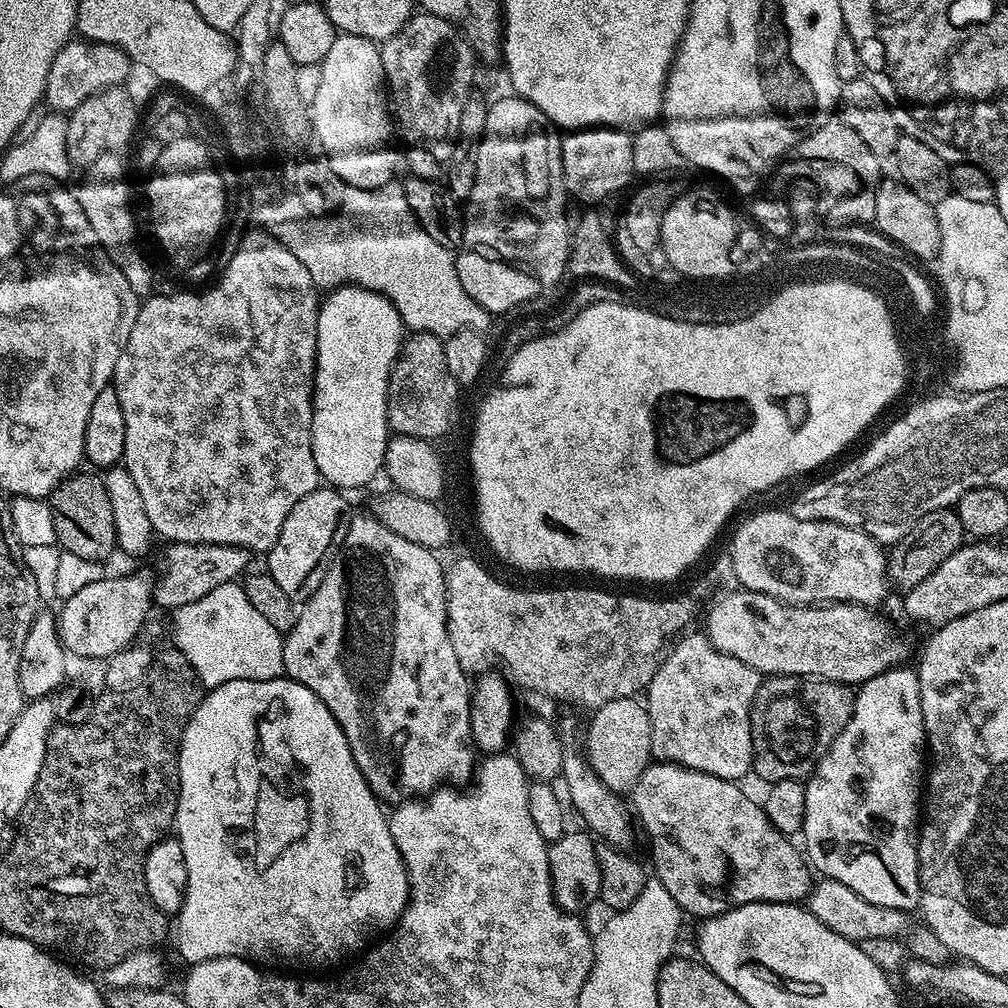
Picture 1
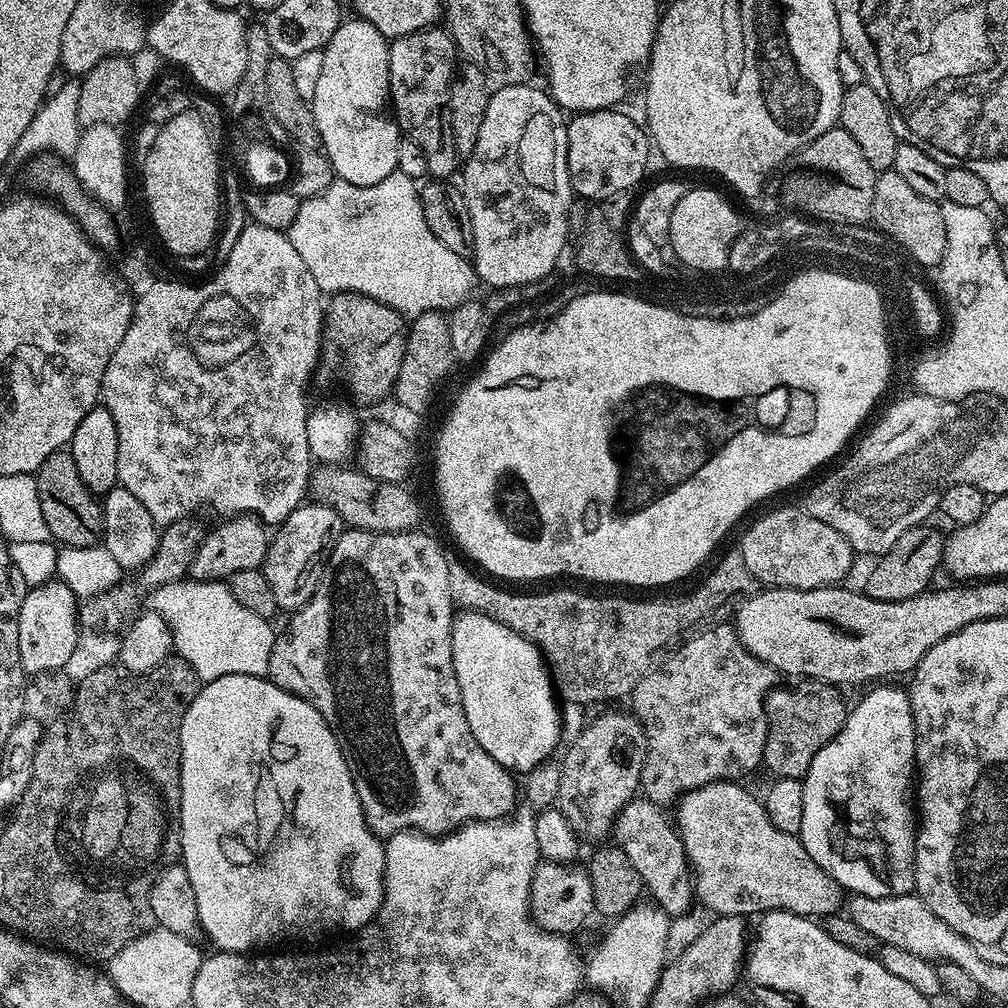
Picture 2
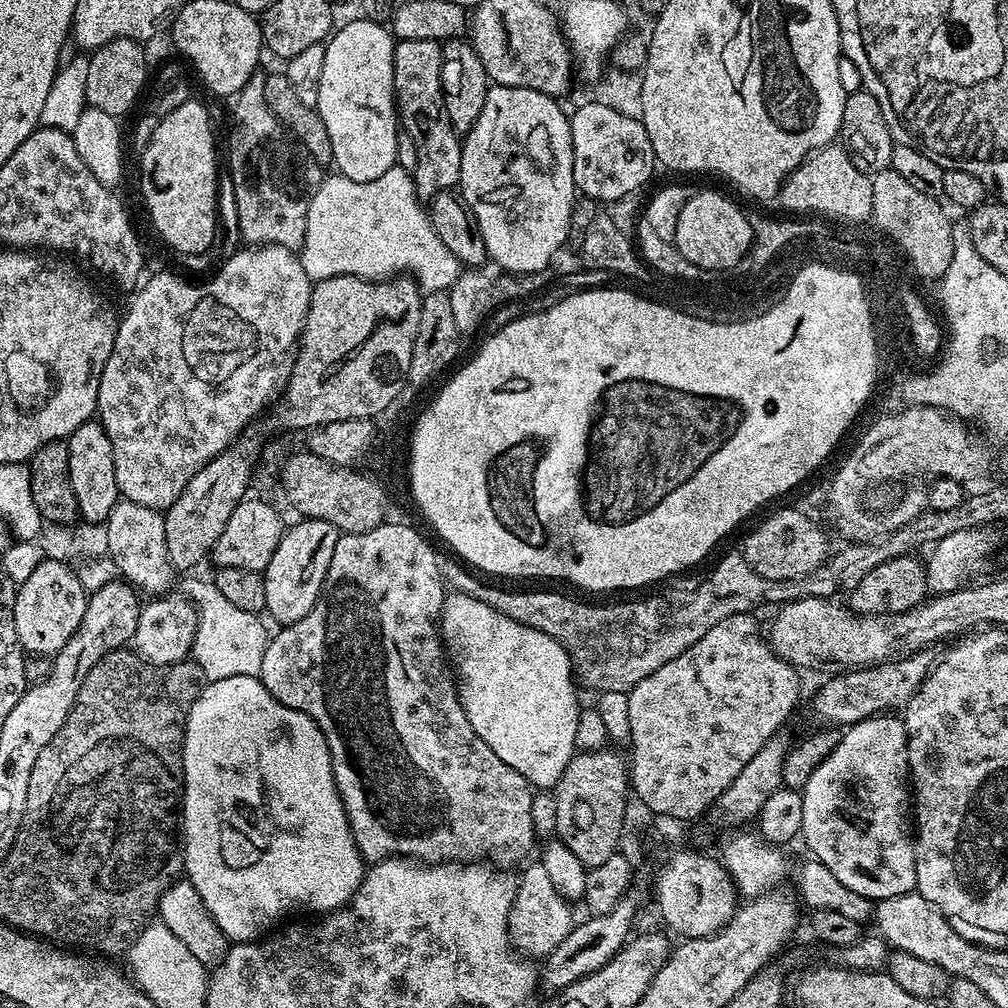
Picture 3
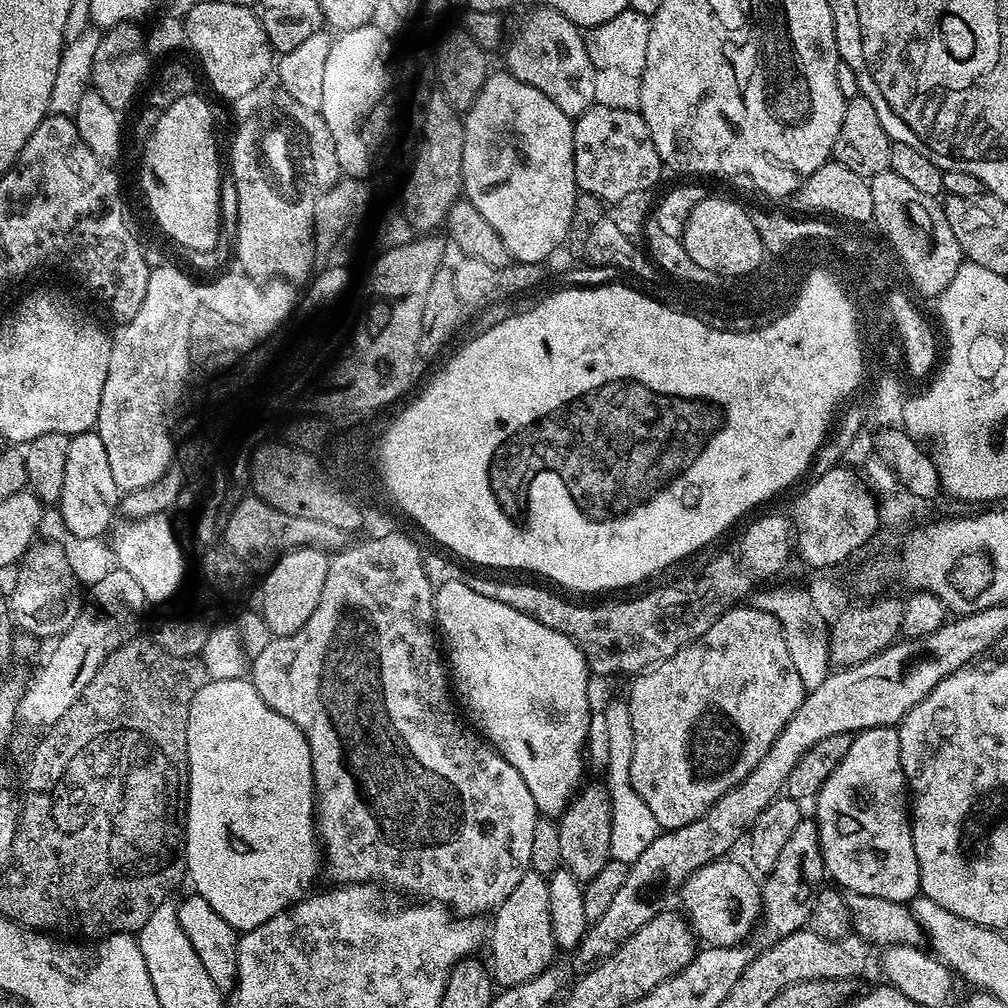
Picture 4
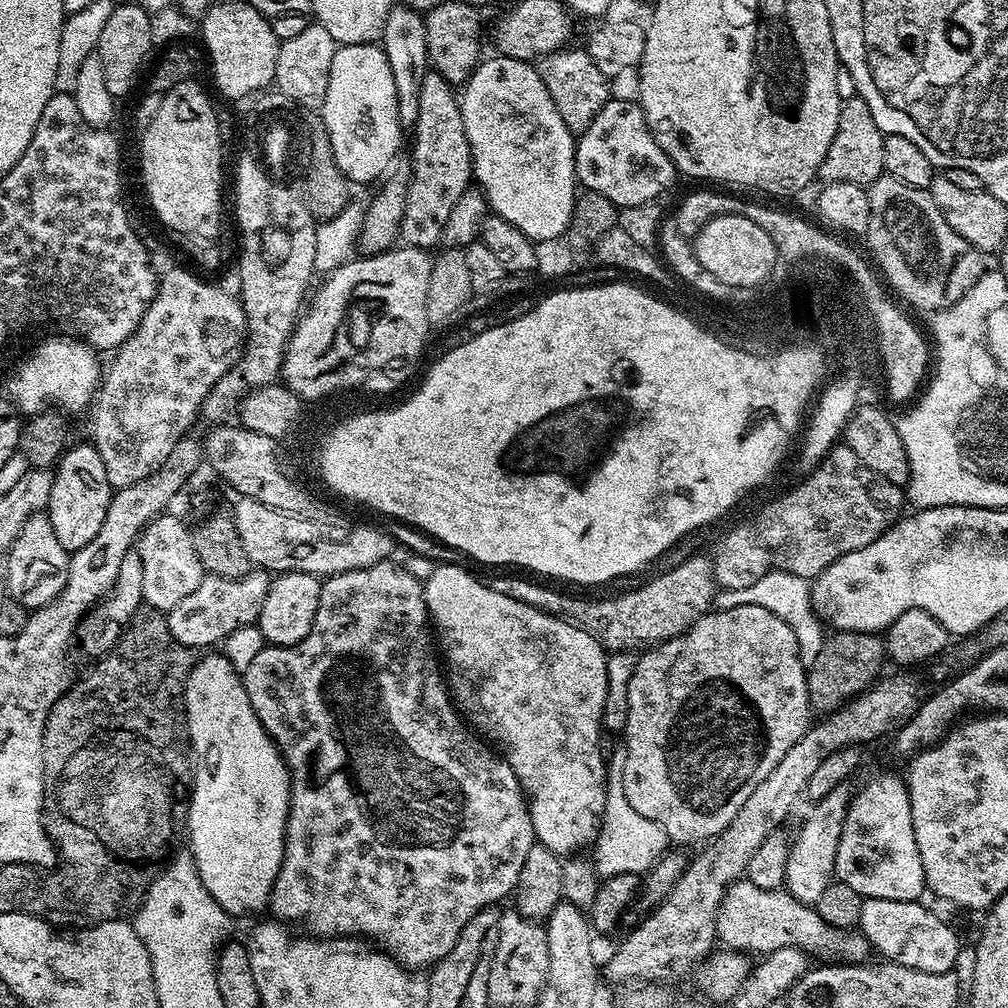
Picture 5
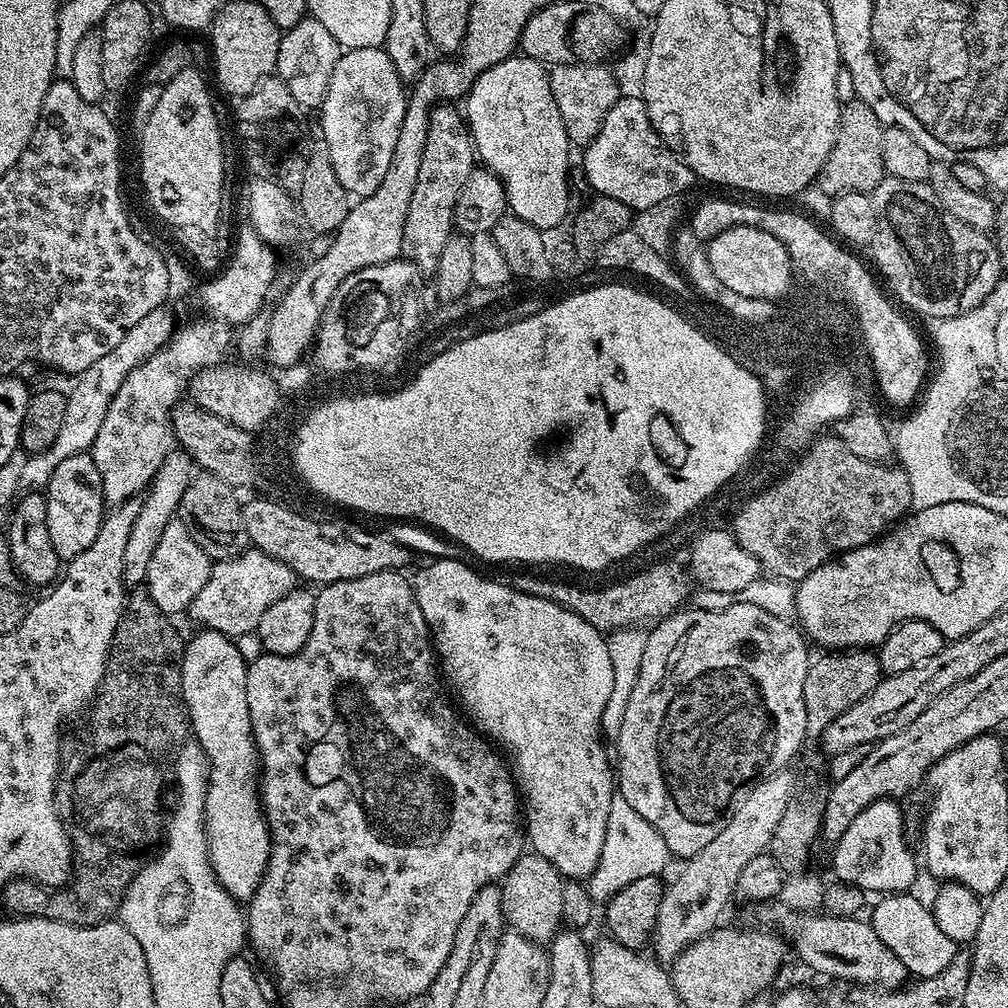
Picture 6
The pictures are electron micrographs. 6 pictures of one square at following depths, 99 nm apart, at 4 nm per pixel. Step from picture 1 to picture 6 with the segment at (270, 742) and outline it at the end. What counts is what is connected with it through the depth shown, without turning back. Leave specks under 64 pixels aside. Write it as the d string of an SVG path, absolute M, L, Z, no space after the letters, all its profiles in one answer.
M211 630L197 633L184 645L182 690L191 735L208 759L209 786L204 803L208 861L221 886L238 902L247 902L258 890L272 845L258 795L258 757L246 706L248 664L233 637Z

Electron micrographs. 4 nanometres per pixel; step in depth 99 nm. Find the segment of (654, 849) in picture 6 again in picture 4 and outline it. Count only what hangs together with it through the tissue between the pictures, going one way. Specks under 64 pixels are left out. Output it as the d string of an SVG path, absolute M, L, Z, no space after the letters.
M625 699L612 701L602 710L606 716L609 729L609 762L605 769L604 782L611 794L612 818L611 818L611 854L613 860L624 863L632 863L637 860L650 846L660 833L660 827L654 814L646 802L633 788L630 782L630 761L634 754L634 728L630 717L630 710Z

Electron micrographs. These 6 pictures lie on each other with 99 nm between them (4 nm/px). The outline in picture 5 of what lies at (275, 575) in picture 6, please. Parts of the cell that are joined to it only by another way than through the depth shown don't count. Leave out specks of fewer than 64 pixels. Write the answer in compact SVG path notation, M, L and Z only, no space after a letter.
M249 570L245 576L240 576L236 580L205 574L202 582L198 582L198 590L194 590L194 594L186 594L186 598L182 598L182 602L178 602L178 606L174 606L166 613L170 634L174 634L174 638L178 638L178 642L182 642L190 650L196 650L196 648L204 648L200 650L211 649L208 647L215 640L217 642L223 641L232 631L236 631L240 627L255 625L259 621L262 602L266 602L269 583L269 573L263 570Z

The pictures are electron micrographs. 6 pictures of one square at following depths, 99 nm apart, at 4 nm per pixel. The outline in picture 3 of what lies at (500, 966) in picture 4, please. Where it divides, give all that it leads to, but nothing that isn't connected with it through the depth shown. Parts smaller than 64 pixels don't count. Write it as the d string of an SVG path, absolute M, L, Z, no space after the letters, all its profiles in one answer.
M533 862L524 873L519 873L516 897L508 915L508 938L513 949L524 958L549 956L558 946L558 942L562 942L562 938L566 938L572 932L572 908L573 905L554 888L546 866Z

